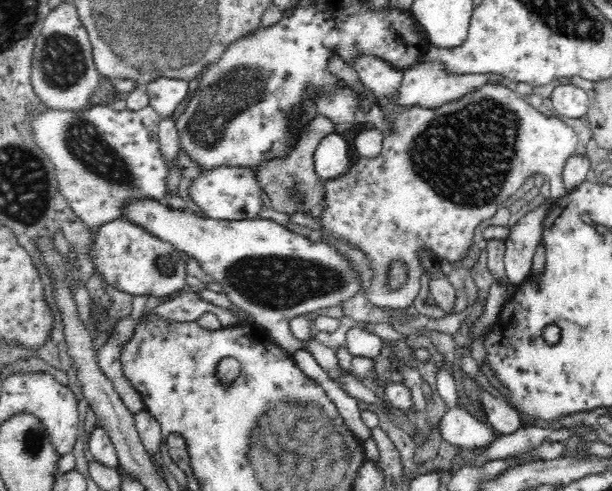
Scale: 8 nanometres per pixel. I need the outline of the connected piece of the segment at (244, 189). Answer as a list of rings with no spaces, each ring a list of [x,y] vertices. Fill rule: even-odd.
[[[218,166],[217,169],[203,169],[197,179],[193,179],[189,194],[197,205],[205,211],[205,215],[215,220],[246,220],[257,218],[261,209],[259,187],[256,175],[249,171],[251,167]]]

